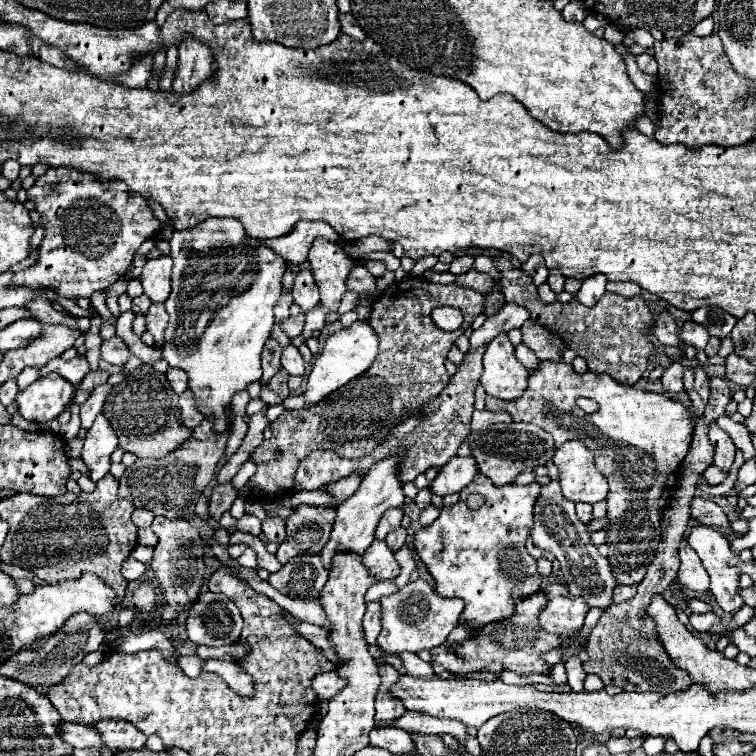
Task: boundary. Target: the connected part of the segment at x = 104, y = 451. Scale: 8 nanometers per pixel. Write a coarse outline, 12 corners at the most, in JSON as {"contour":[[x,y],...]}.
{"contour":[[99,414],[85,436],[83,462],[97,482],[109,472],[119,446],[109,420]]}

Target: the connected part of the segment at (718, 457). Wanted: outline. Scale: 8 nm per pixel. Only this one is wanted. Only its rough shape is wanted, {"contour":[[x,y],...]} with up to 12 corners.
{"contour":[[715,422],[707,432],[713,448],[713,464],[731,470],[735,444]]}

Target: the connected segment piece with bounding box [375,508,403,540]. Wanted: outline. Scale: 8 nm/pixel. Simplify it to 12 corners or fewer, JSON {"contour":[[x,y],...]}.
{"contour":[[387,510],[375,530],[377,540],[399,528],[403,510]]}

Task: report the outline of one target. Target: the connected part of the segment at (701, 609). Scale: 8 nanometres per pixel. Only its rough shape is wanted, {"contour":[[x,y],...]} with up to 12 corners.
{"contour":[[689,598],[687,606],[695,614],[713,612],[709,602],[699,598]]}

